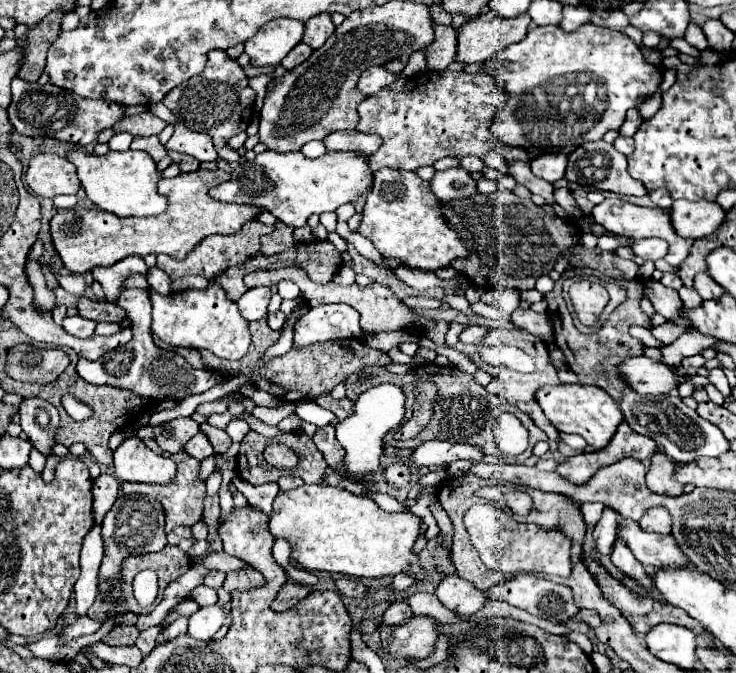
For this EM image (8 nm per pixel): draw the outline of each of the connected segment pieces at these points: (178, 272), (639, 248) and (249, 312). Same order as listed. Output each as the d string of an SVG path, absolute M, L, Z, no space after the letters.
M248 222L244 224L244 228L238 232L238 234L232 234L232 236L208 236L204 238L204 242L200 242L192 254L188 254L186 260L174 260L166 254L158 254L156 256L156 264L172 278L172 280L180 280L184 276L192 276L192 274L200 274L208 280L214 280L214 276L222 274L224 270L228 270L230 266L236 266L236 264L242 264L244 260L248 258L254 258L258 252L260 252L260 238L264 234L270 234L274 230L274 226L266 226L262 222Z
M636 240L632 250L636 252L636 256L640 256L642 260L658 260L664 258L668 252L668 242L664 240Z
M250 288L246 294L242 294L242 298L236 302L238 308L240 308L240 314L246 318L246 320L260 320L260 318L266 318L268 312L268 302L270 302L270 288Z

